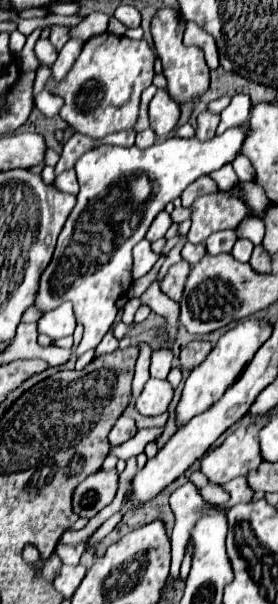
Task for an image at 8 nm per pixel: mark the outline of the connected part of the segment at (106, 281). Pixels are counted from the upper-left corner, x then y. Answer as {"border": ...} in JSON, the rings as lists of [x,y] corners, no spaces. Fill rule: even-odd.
{"border":[[[243,124],[241,128],[229,128],[229,132],[223,132],[221,136],[215,136],[207,142],[197,138],[167,138],[157,140],[151,148],[145,150],[139,150],[137,146],[121,148],[99,144],[77,160],[75,172],[81,186],[77,204],[59,234],[53,260],[41,276],[41,286],[35,298],[35,308],[43,312],[49,312],[63,302],[73,302],[75,318],[85,326],[83,340],[75,352],[77,358],[87,350],[93,350],[115,322],[115,302],[125,290],[129,290],[133,282],[131,250],[139,240],[143,240],[153,218],[165,208],[167,202],[181,196],[181,192],[199,176],[211,174],[233,162],[235,156],[241,154],[247,134],[249,124]],[[141,180],[149,182],[151,194],[145,196],[145,190],[137,186]],[[119,212],[127,214],[127,228],[111,226],[113,214]]]}

